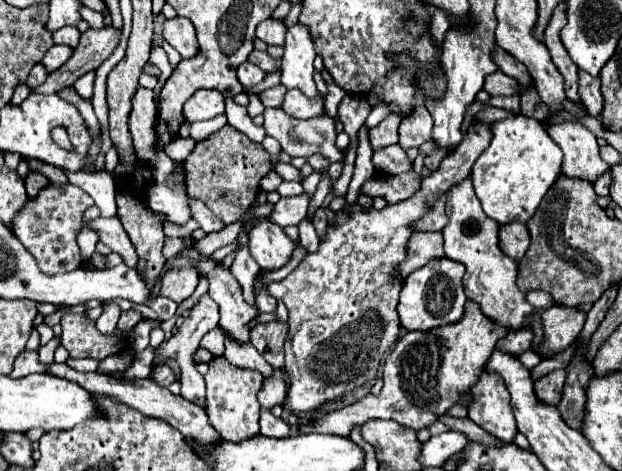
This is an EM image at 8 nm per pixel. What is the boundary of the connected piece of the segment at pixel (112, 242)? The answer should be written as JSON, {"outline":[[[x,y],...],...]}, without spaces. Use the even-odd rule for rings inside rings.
{"outline":[[[114,216],[114,218],[94,218],[88,222],[88,228],[94,230],[100,238],[100,242],[104,242],[112,252],[118,252],[124,256],[124,262],[130,268],[136,268],[138,262],[138,254],[126,234],[126,230],[122,230],[122,222]]]}

